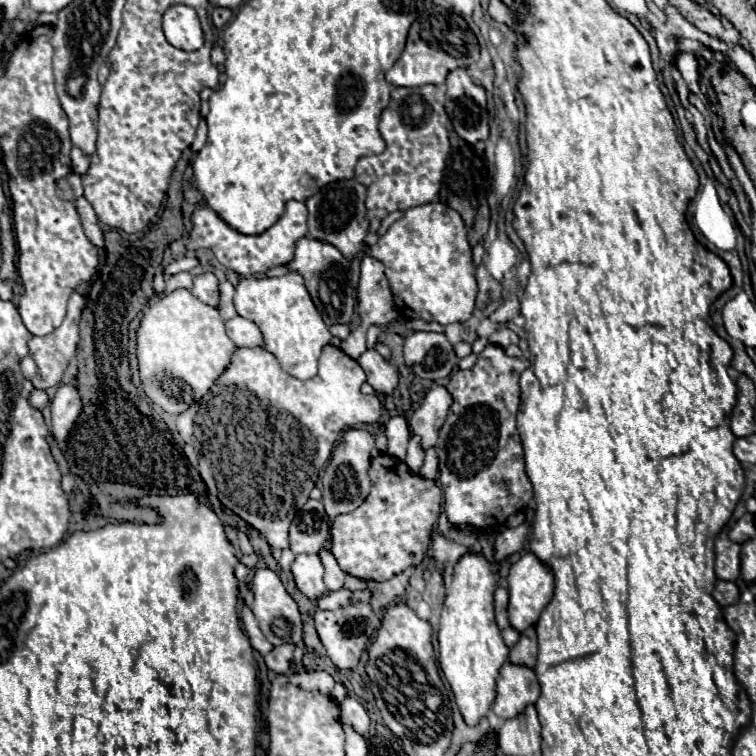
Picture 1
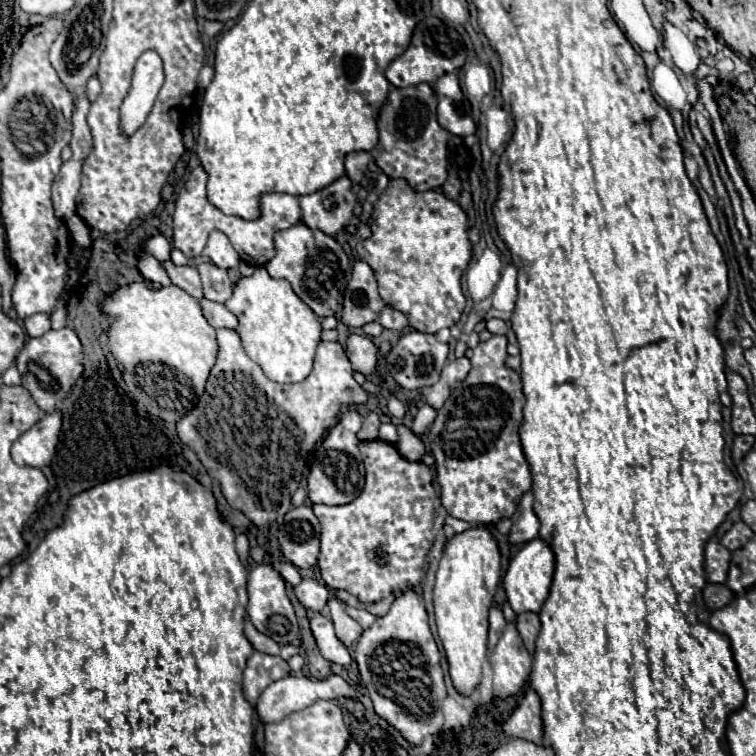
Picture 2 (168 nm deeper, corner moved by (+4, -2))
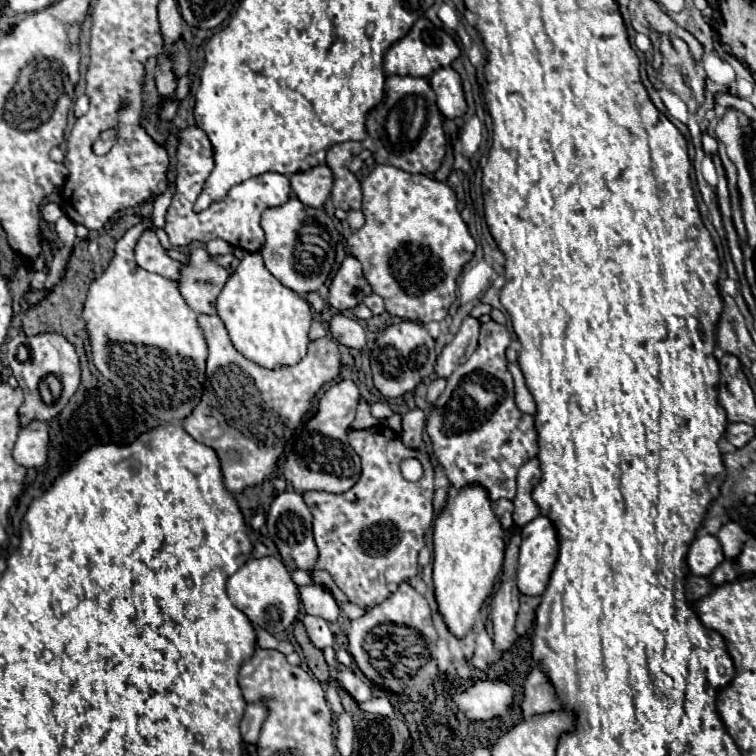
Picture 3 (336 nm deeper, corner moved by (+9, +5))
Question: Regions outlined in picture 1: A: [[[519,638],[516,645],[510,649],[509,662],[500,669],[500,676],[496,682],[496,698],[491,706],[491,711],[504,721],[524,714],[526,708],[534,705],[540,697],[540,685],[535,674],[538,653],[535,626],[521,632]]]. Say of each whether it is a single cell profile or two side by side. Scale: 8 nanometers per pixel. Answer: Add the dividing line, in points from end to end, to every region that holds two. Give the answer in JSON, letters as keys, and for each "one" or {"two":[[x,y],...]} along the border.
{"A":{"two":[[509,662],[515,665],[524,665],[534,670]]}}

